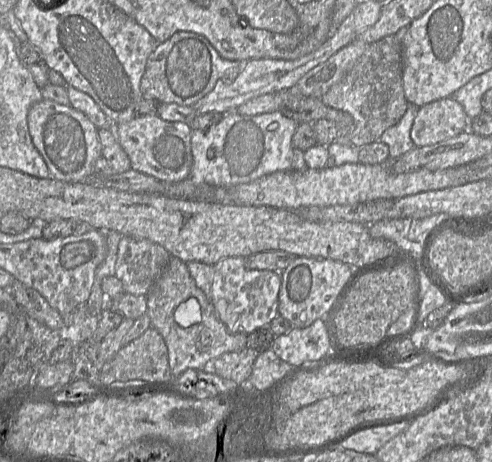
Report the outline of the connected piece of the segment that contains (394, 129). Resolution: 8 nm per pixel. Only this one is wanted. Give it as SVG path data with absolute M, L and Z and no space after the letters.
M409 103L408 108L397 124L386 129L380 142L389 148L389 160L396 160L415 147L411 139L411 128L420 107Z

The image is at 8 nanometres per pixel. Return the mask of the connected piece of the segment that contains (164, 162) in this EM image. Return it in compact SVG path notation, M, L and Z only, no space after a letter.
M136 115L127 122L111 124L109 130L116 135L121 147L128 155L132 170L164 182L178 183L190 177L193 156L192 129L189 125L165 121L157 115Z

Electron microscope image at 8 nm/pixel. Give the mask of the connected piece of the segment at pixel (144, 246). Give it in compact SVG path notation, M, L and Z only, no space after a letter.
M122 236L118 243L114 276L122 282L125 293L146 296L170 258L170 253L159 244L146 239Z

